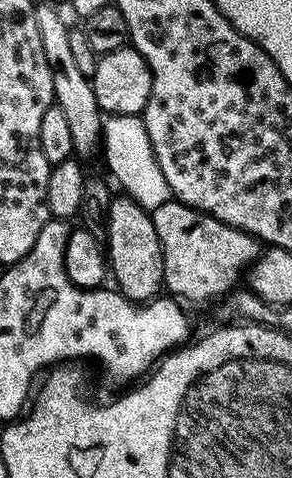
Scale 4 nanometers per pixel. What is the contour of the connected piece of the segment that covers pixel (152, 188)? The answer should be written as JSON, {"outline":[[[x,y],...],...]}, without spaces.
{"outline":[[[110,117],[105,122],[104,157],[110,160],[111,171],[114,172],[115,179],[122,184],[121,192],[131,197],[140,207],[153,211],[172,200],[168,179],[164,179],[164,171],[160,171],[152,139],[142,117]]]}

